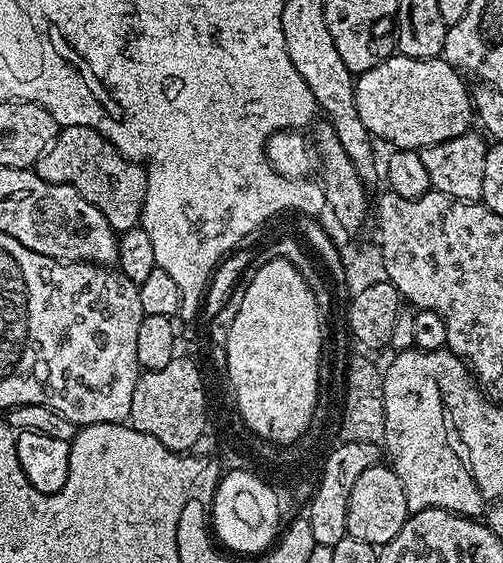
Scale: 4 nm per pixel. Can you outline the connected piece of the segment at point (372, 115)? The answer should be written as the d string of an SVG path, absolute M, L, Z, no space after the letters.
M395 53L380 65L357 76L354 92L360 121L364 121L375 140L383 139L394 149L418 151L423 147L440 145L440 141L452 141L452 137L460 137L472 127L472 95L468 87L466 91L466 83L461 78L465 79L445 58L413 59Z

